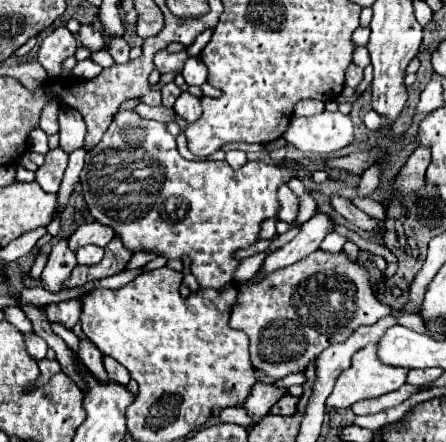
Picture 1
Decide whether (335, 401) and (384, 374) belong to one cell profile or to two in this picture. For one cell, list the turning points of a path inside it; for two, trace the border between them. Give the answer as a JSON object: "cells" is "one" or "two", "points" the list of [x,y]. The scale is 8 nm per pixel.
{"cells":"one","points":[[375,380]]}

